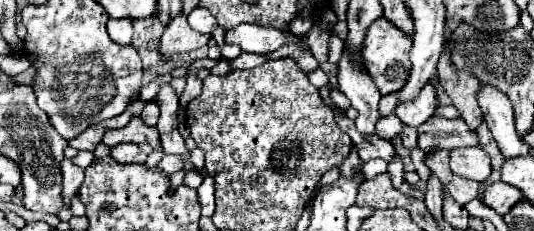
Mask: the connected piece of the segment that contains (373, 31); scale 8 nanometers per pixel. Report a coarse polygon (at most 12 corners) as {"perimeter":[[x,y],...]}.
{"perimeter":[[384,17],[368,27],[362,57],[380,95],[410,77],[412,41]]}

